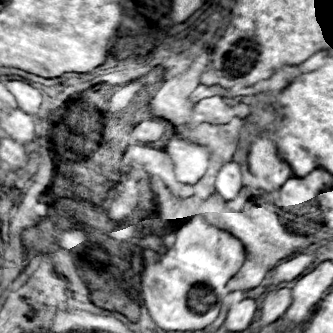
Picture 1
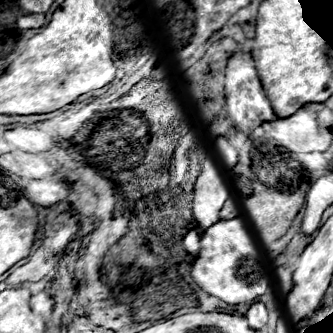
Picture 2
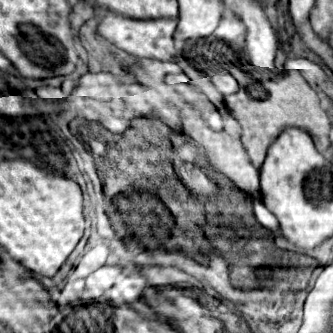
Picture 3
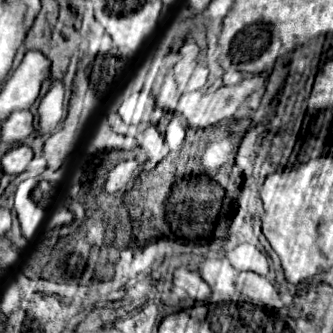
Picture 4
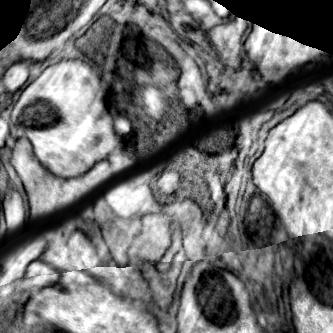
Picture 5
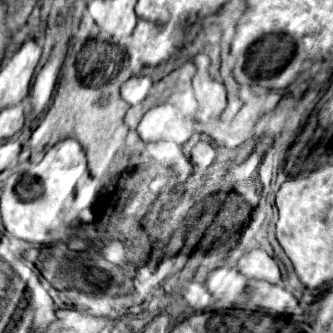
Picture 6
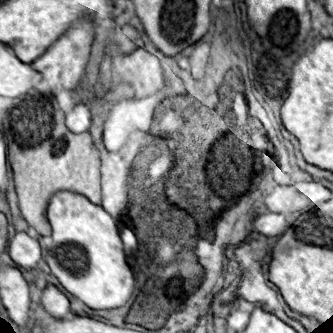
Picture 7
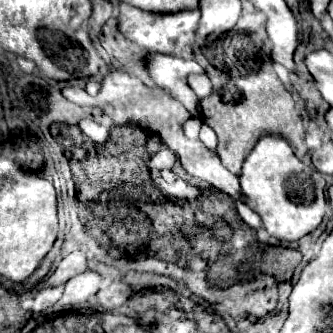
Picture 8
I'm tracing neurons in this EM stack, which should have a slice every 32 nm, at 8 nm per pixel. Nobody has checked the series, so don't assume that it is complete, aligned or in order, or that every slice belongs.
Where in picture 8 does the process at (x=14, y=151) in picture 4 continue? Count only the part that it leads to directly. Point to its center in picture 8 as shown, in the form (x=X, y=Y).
(x=328, y=159)

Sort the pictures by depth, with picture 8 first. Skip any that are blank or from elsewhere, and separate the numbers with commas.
8, 3, 2, 7, 5, 6, 1, 4

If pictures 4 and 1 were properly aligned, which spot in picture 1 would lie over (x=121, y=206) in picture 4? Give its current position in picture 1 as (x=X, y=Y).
(x=90, y=206)

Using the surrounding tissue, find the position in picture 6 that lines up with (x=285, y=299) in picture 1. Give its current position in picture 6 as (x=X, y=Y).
(x=10, y=110)

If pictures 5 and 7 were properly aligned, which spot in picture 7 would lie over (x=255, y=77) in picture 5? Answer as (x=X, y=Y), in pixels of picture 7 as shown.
(x=267, y=248)

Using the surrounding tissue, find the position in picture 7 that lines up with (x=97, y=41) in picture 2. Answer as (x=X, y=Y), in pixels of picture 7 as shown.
(x=305, y=83)

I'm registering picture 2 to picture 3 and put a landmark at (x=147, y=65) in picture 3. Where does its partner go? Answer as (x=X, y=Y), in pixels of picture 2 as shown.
(x=221, y=114)

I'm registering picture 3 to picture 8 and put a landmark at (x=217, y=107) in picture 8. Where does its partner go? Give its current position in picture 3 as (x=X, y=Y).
(x=243, y=102)

